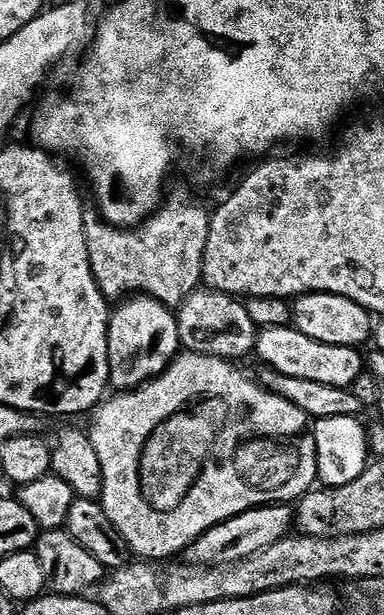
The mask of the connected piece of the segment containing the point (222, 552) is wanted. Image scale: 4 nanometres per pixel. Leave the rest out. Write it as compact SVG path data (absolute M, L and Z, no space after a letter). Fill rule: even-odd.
M271 505L268 507L253 507L250 511L240 513L236 517L232 517L216 525L212 529L208 529L195 543L190 544L184 552L184 559L188 562L194 563L195 568L198 569L222 569L227 565L239 563L241 559L247 559L256 554L260 549L268 549L268 545L272 545L276 541L287 538L288 532L292 527L292 511L286 505Z

